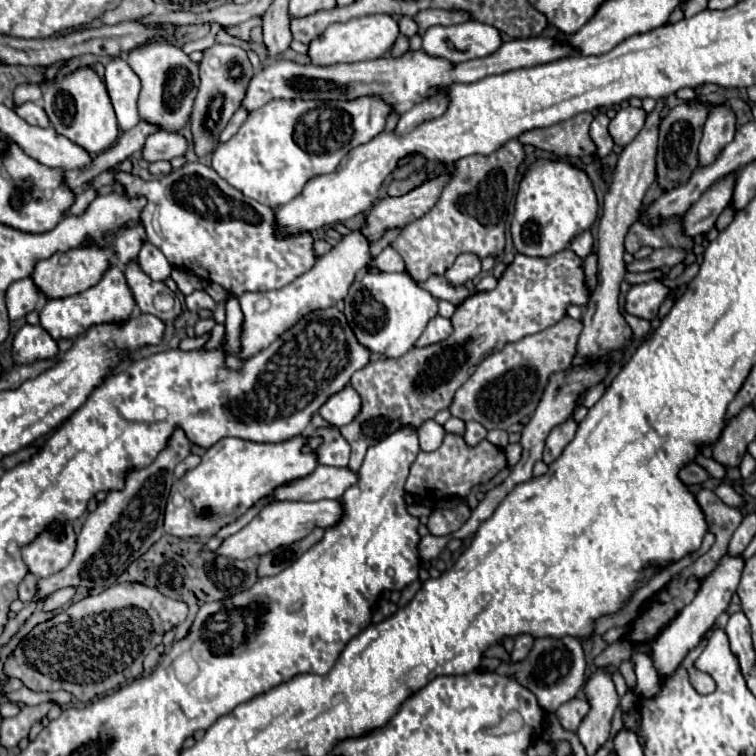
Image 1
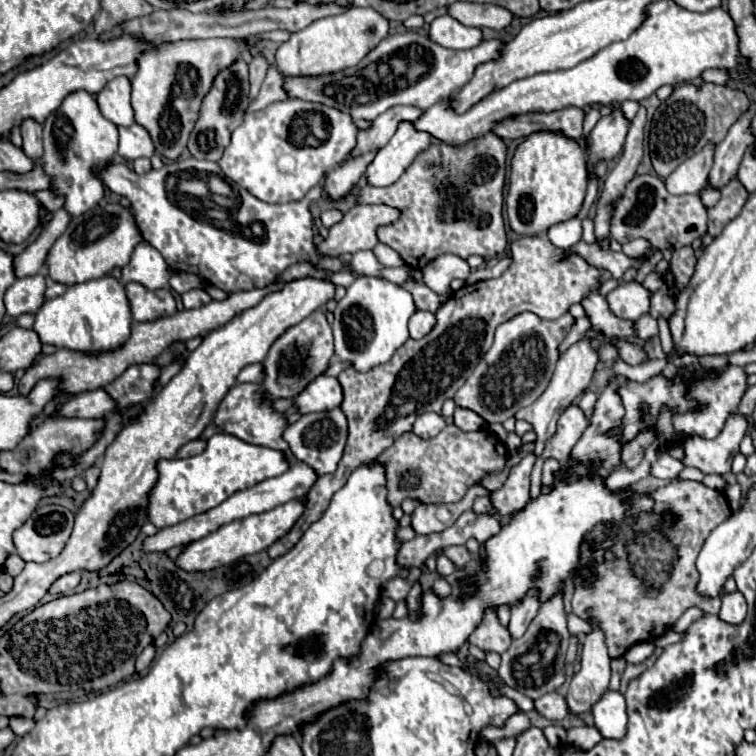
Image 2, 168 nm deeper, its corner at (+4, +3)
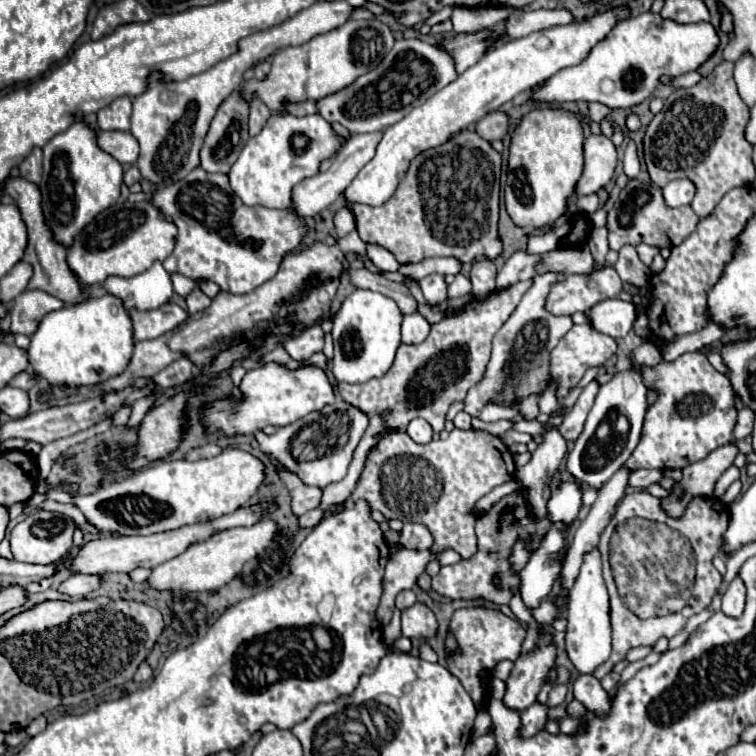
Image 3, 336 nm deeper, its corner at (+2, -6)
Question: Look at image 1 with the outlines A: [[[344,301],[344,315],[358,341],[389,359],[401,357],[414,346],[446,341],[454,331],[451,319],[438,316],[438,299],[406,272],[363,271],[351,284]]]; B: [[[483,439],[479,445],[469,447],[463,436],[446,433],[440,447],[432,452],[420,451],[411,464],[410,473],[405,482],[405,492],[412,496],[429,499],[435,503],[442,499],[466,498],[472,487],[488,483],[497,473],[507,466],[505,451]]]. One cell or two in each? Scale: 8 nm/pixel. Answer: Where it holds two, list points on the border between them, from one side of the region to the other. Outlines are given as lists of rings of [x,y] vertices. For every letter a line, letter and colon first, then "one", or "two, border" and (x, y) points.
A: two, border (437, 316), (422, 331), (414, 342), (415, 345)
B: one

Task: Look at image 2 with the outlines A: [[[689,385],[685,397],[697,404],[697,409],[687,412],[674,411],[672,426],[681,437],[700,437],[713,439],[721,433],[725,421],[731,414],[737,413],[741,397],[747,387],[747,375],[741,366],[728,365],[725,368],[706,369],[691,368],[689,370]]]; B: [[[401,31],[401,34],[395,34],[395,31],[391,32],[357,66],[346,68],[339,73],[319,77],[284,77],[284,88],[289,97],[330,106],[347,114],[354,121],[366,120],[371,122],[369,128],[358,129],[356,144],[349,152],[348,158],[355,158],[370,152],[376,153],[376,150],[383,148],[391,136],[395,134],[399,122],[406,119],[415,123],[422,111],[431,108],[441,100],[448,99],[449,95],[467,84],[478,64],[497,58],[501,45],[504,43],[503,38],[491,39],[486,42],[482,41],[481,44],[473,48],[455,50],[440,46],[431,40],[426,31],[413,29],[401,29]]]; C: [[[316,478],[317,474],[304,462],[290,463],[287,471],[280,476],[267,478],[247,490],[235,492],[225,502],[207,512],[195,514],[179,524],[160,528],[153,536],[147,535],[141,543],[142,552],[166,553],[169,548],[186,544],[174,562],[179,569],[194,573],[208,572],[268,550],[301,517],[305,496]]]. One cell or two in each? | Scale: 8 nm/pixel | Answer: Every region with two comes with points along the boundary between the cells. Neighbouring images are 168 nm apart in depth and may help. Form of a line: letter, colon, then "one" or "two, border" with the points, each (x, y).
A: one
B: two, border (421, 111), (415, 105), (398, 104), (386, 109), (370, 121)
C: two, border (303, 501), (289, 500), (267, 511), (229, 521), (186, 545)

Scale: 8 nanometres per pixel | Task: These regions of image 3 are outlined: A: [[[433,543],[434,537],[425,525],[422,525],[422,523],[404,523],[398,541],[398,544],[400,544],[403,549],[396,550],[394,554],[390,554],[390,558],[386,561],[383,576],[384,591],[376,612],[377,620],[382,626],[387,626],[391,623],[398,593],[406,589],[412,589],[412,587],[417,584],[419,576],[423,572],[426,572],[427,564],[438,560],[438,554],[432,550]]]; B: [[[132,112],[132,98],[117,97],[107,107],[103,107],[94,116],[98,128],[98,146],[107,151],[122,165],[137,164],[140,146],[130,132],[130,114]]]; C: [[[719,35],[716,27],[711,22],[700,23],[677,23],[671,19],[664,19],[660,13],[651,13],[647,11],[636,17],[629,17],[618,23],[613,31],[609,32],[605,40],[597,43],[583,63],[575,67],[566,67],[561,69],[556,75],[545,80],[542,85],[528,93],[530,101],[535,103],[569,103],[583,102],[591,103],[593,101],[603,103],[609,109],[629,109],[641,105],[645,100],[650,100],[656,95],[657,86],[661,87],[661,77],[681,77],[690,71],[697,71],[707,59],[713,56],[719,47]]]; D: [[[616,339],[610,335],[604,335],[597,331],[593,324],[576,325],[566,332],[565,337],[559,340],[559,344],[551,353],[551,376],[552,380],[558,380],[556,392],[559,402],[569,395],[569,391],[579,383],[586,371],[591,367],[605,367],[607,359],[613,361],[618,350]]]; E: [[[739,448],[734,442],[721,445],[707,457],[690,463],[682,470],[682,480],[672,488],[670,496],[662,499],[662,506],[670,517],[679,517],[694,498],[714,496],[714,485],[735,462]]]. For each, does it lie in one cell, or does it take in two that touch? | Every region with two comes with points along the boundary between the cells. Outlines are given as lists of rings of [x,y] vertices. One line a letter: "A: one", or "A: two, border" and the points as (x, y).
A: two, border (403, 548), (417, 548), (431, 548)
B: two, border (98, 130), (117, 129), (129, 132)
C: one
D: one
E: one

